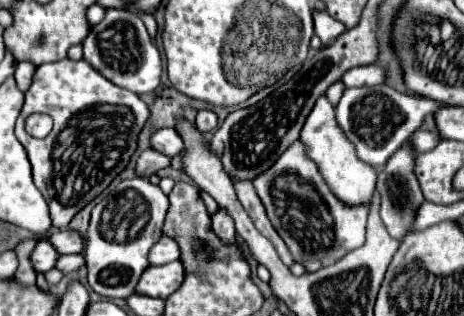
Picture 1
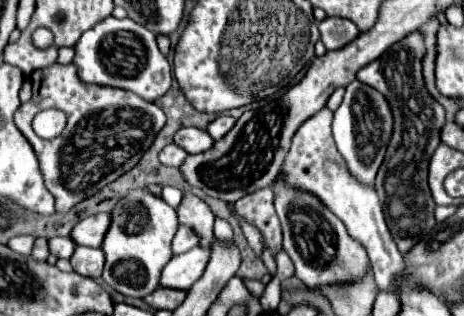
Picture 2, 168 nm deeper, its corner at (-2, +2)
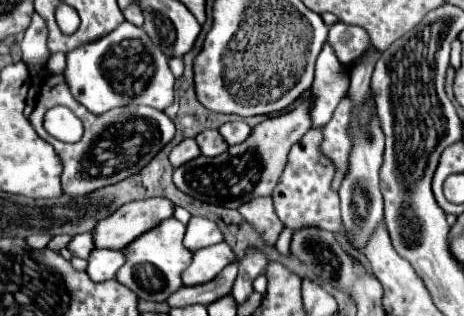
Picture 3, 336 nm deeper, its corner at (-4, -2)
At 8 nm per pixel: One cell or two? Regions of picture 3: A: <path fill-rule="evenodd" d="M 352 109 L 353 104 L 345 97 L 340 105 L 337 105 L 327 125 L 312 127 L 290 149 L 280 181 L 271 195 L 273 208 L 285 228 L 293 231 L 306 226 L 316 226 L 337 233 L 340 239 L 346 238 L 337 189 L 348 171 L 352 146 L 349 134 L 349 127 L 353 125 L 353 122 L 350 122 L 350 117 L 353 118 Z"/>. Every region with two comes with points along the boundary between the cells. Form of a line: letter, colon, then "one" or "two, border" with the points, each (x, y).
A: two, border (323, 127), (320, 149), (335, 166), (335, 173), (331, 183), (336, 189)

